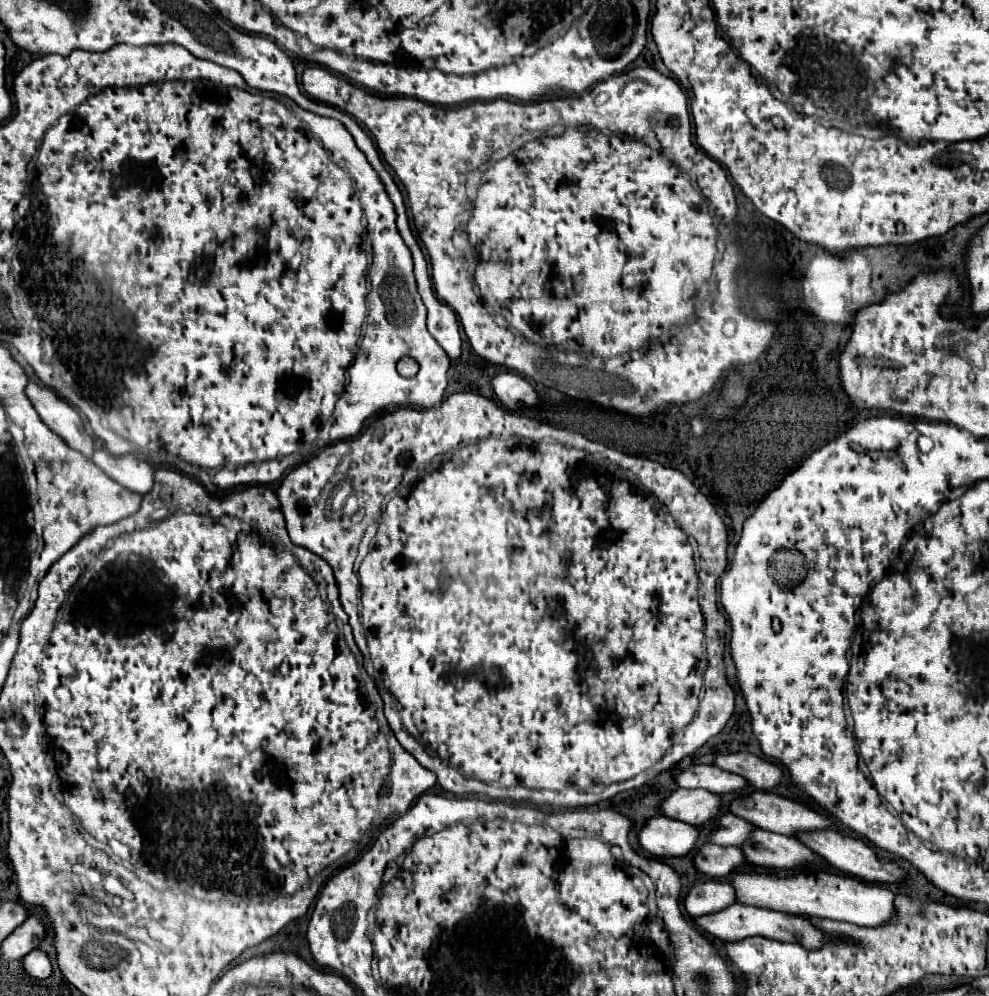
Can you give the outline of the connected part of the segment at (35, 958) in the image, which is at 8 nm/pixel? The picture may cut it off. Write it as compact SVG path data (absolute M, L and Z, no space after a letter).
M42 949L30 951L30 953L22 959L22 963L24 963L24 969L26 969L32 977L36 977L36 979L46 979L46 977L52 975L50 957L48 957Z

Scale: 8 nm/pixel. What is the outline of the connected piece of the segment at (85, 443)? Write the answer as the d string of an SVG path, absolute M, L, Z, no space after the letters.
M28 383L26 393L42 417L42 421L56 433L60 435L70 447L74 447L78 453L84 457L92 459L94 447L92 447L92 437L84 431L80 415L74 411L74 407L58 397L54 391L46 387L38 387L36 383Z

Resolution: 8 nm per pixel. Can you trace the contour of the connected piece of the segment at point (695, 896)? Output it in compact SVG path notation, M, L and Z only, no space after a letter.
M728 881L698 883L690 889L690 893L684 899L684 907L690 913L690 917L702 917L708 913L716 913L734 903L738 903L736 889Z

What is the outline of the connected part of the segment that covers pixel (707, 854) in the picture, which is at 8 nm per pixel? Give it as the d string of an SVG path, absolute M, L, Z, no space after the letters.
M714 843L702 845L694 857L696 869L708 877L714 877L714 879L728 877L726 873L732 875L746 863L748 861L740 847L718 847Z

